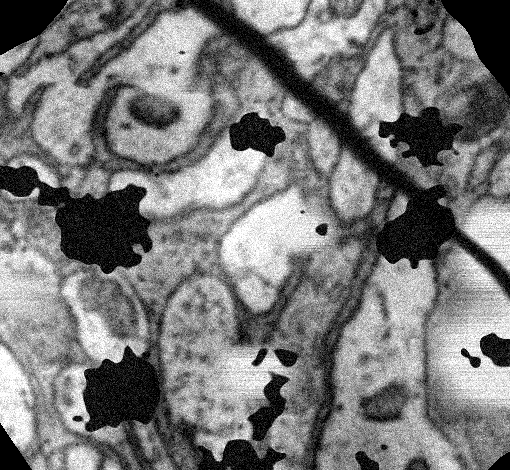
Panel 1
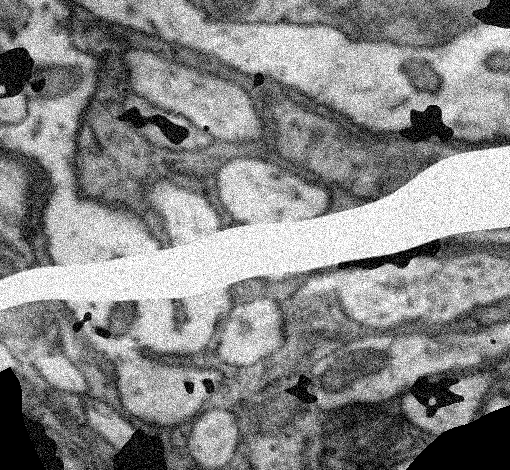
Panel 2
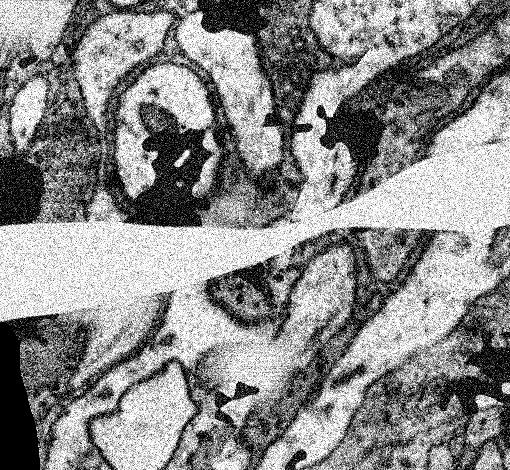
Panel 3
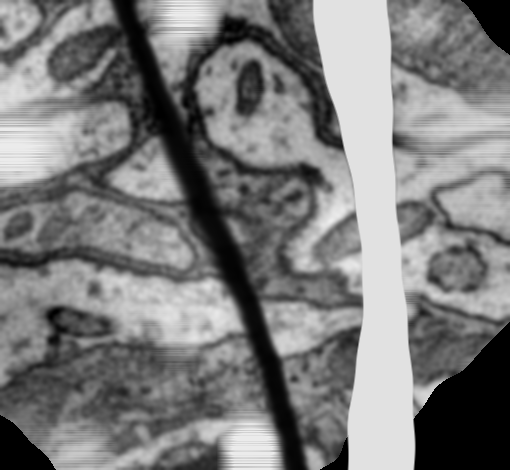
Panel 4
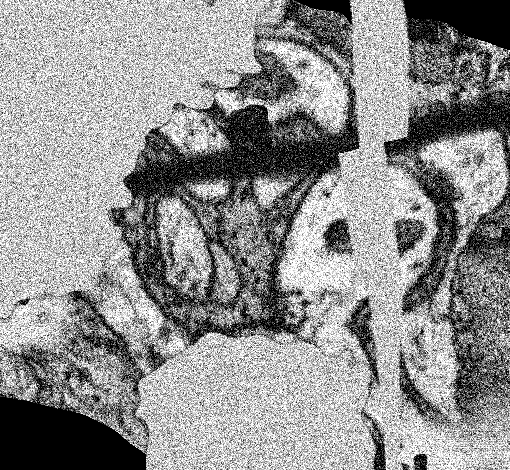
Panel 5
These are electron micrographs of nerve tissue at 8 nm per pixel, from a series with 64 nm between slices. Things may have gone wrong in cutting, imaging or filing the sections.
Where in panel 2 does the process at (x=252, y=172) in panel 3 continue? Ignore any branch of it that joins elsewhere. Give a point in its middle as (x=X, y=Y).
(x=251, y=334)

